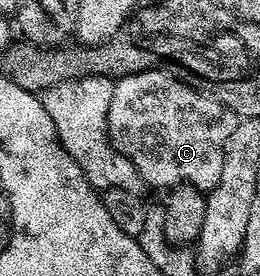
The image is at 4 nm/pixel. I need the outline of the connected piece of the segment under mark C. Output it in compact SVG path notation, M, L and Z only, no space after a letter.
M145 69L141 73L123 75L114 80L114 84L113 101L109 101L107 114L107 132L116 151L135 166L140 180L151 187L163 187L162 189L189 183L204 193L213 190L221 181L225 141L229 141L240 116L226 102L218 103L163 71Z

